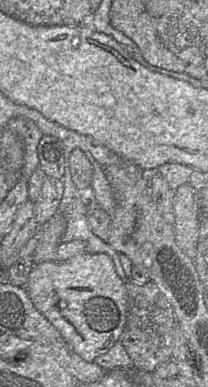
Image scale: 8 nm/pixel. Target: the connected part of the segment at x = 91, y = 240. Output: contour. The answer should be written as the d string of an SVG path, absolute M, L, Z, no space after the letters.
M70 164L65 165L64 174L60 178L63 182L63 195L57 212L66 219L66 229L61 242L80 240L85 244L86 253L104 253L114 264L114 269L120 279L126 283L126 275L119 254L106 241L97 237L90 229L86 218L88 203L90 201L90 186L88 189L78 190L71 179Z

